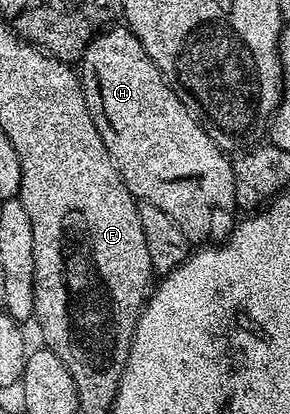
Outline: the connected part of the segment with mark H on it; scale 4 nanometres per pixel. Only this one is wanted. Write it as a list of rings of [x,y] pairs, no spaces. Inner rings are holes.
[[[110,25],[89,41],[89,47],[87,47],[79,59],[79,77],[81,79],[81,91],[85,93],[85,103],[93,117],[95,128],[107,148],[107,152],[111,156],[111,160],[115,164],[123,184],[127,184],[127,188],[133,193],[134,198],[141,202],[155,204],[155,208],[159,208],[167,216],[171,216],[171,220],[175,220],[175,224],[183,231],[186,238],[190,240],[196,239],[195,237],[201,238],[204,234],[211,233],[213,230],[213,210],[225,210],[228,206],[232,207],[234,205],[235,180],[233,179],[233,164],[230,155],[218,148],[215,140],[211,140],[211,136],[207,136],[207,132],[197,123],[197,119],[185,107],[183,100],[179,100],[177,93],[167,84],[167,80],[161,75],[159,68],[151,60],[151,56],[147,56],[143,44],[139,44],[139,40],[134,36],[128,25]]]

